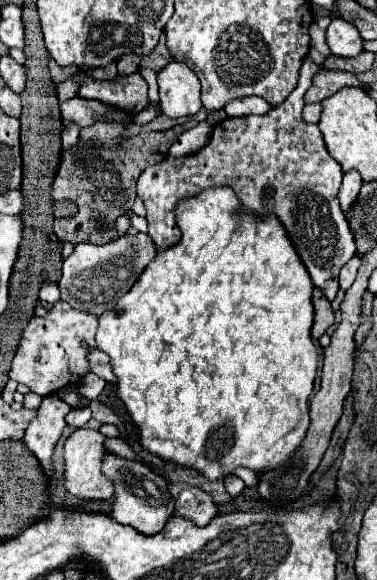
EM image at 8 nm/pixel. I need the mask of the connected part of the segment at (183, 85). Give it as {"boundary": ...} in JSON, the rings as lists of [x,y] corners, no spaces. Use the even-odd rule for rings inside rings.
{"boundary":[[[169,62],[159,74],[159,96],[161,110],[169,118],[193,116],[201,108],[199,100],[199,80],[191,72],[191,68],[183,62]]]}

